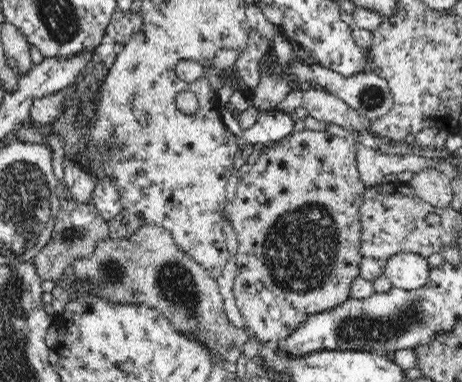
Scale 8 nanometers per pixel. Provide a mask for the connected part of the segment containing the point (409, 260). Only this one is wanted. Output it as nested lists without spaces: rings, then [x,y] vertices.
[[[401,253],[384,261],[383,276],[401,290],[417,290],[429,284],[431,266],[420,254]]]

